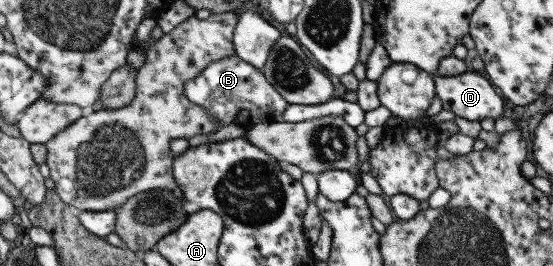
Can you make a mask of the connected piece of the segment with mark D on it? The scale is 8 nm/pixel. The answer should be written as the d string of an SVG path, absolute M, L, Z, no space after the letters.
M474 71L450 77L434 76L434 85L435 96L442 103L442 110L450 111L457 117L478 123L482 119L492 119L496 122L499 118L503 118L504 98L488 80Z

